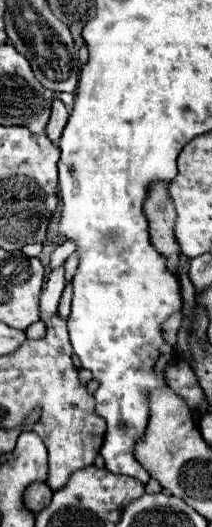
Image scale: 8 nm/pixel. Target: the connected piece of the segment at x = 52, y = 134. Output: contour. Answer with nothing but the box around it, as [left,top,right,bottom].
[45,96,69,142]

